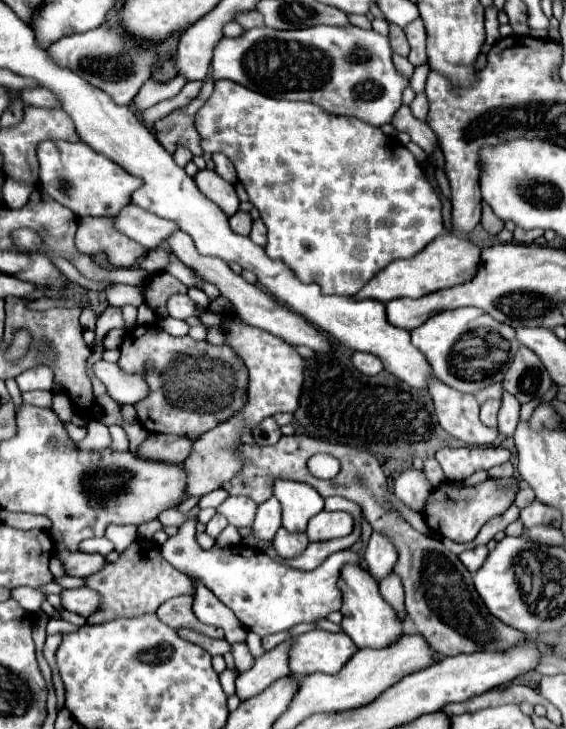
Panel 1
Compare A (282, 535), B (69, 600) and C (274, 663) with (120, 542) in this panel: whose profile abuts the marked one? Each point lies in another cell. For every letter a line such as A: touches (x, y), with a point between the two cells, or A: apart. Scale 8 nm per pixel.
A: apart
B: apart
C: apart

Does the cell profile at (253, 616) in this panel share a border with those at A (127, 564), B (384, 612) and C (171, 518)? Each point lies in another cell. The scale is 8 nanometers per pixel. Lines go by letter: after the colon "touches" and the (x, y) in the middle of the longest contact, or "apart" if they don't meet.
A: touches (172, 564)
B: touches (338, 579)
C: touches (185, 520)

